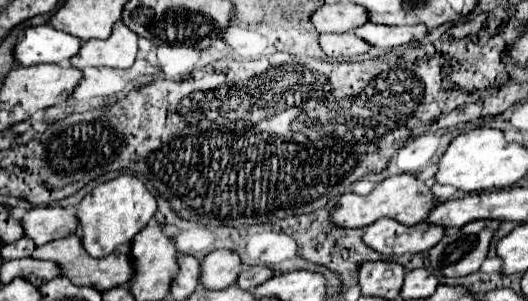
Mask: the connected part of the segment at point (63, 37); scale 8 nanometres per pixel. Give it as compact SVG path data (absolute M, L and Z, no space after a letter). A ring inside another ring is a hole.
M50 25L28 27L24 39L16 45L16 57L20 65L40 65L40 63L62 63L72 59L82 47L82 39L58 31Z

